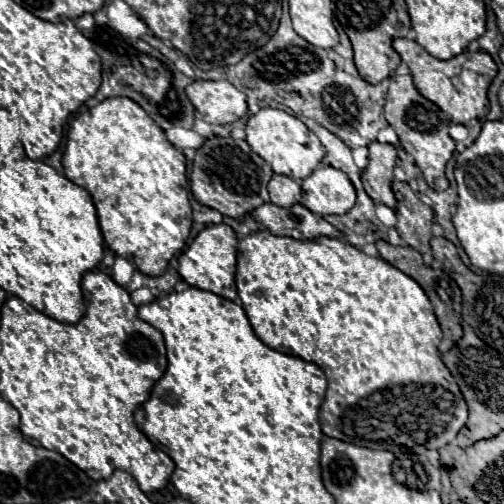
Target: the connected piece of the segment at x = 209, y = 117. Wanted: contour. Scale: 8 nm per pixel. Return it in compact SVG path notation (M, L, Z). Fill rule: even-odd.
M194 80L186 94L208 124L230 126L248 112L246 96L228 80Z

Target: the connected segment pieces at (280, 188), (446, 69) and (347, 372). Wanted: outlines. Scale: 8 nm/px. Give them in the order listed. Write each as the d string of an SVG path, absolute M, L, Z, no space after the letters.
M280 174L272 176L272 180L268 184L268 192L270 192L272 204L282 206L282 208L290 208L290 206L298 204L302 198L300 184L296 180L292 180L288 176L280 176Z
M396 38L392 46L400 54L402 62L408 64L418 92L436 106L440 106L452 122L468 126L470 120L480 120L488 114L488 88L494 76L498 74L498 66L490 58L490 54L466 50L460 56L454 56L452 60L436 60L424 48L420 48L420 44L408 38Z
M258 230L254 234L248 234L242 238L238 244L238 270L236 270L236 288L238 296L242 300L242 308L256 332L256 336L270 346L272 350L278 350L287 355L298 356L306 362L314 362L320 366L328 378L328 390L324 404L320 406L320 422L322 422L322 432L330 438L338 438L344 442L352 442L356 446L366 446L366 448L378 448L378 450L394 450L394 446L404 446L412 448L414 444L422 444L426 448L442 448L450 442L454 442L456 434L460 428L466 424L468 410L466 402L458 390L456 380L444 366L444 362L438 356L438 344L442 340L442 330L438 326L438 320L434 316L432 304L424 290L414 282L410 276L400 272L398 268L390 266L382 258L370 258L362 250L354 248L352 244L336 238L316 238L316 240L294 240L286 236L274 236L270 230Z

